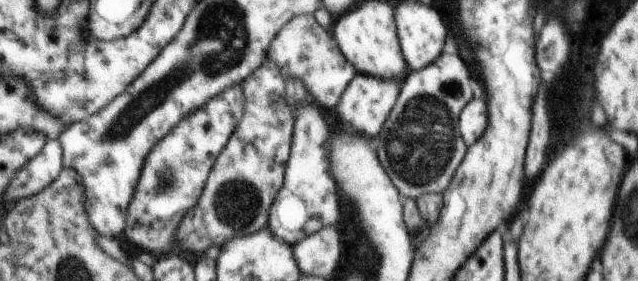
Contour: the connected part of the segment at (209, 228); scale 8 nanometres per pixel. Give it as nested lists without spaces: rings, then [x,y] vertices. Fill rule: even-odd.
[[[264,59],[264,63],[252,75],[242,81],[242,93],[244,93],[244,113],[236,126],[228,143],[216,158],[197,201],[196,207],[192,207],[184,215],[178,229],[176,229],[176,243],[178,250],[188,251],[195,256],[204,255],[210,247],[222,247],[226,241],[234,237],[248,237],[254,231],[260,231],[267,226],[270,207],[278,191],[284,183],[286,163],[290,157],[292,136],[294,129],[294,110],[288,107],[285,98],[285,81],[280,75],[280,70],[272,59]]]

